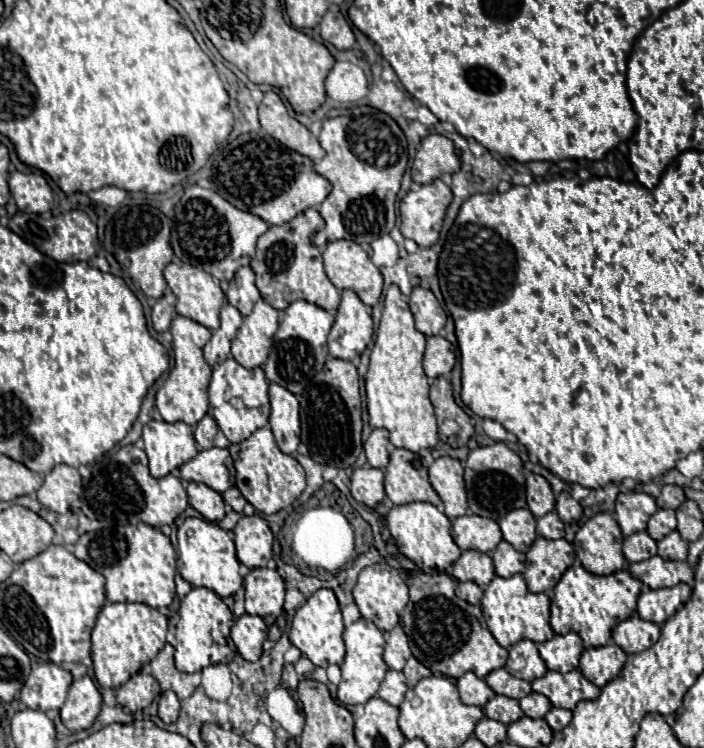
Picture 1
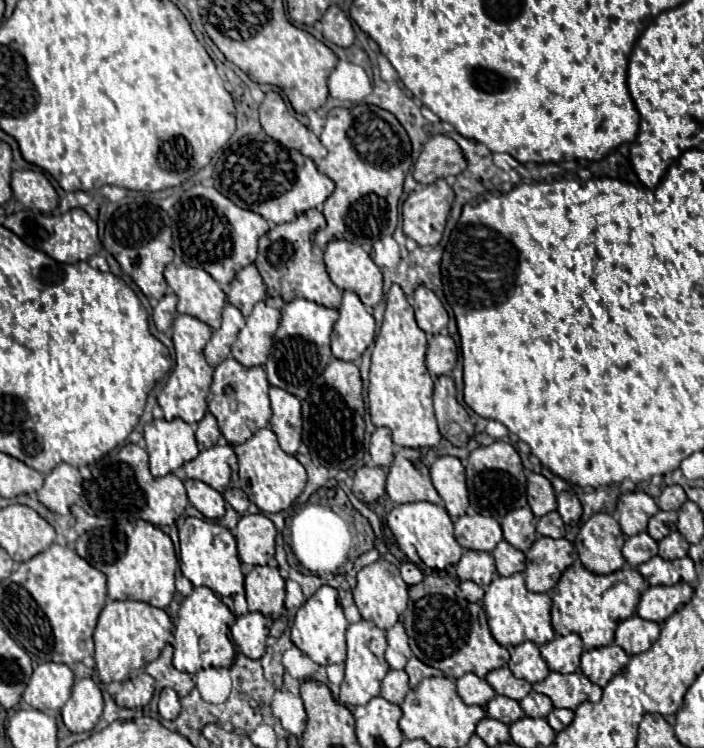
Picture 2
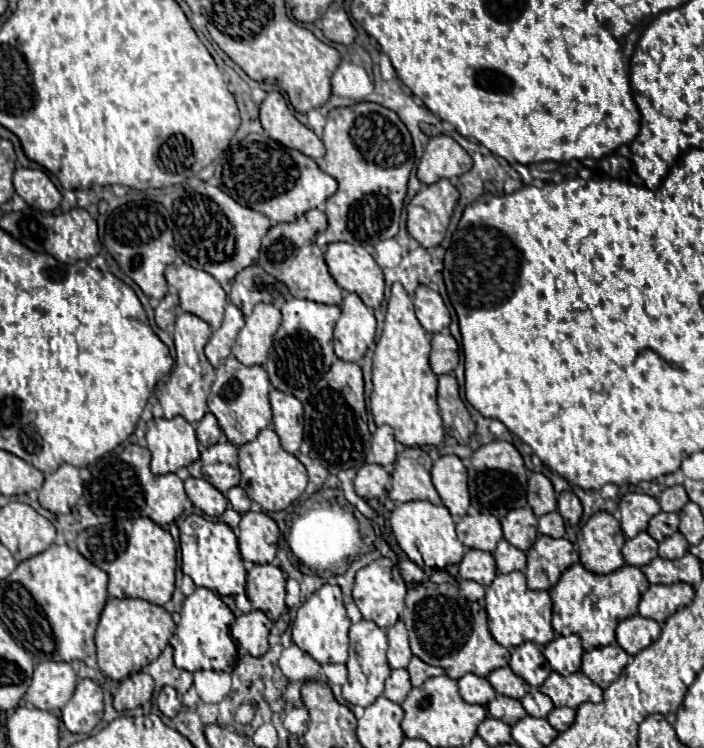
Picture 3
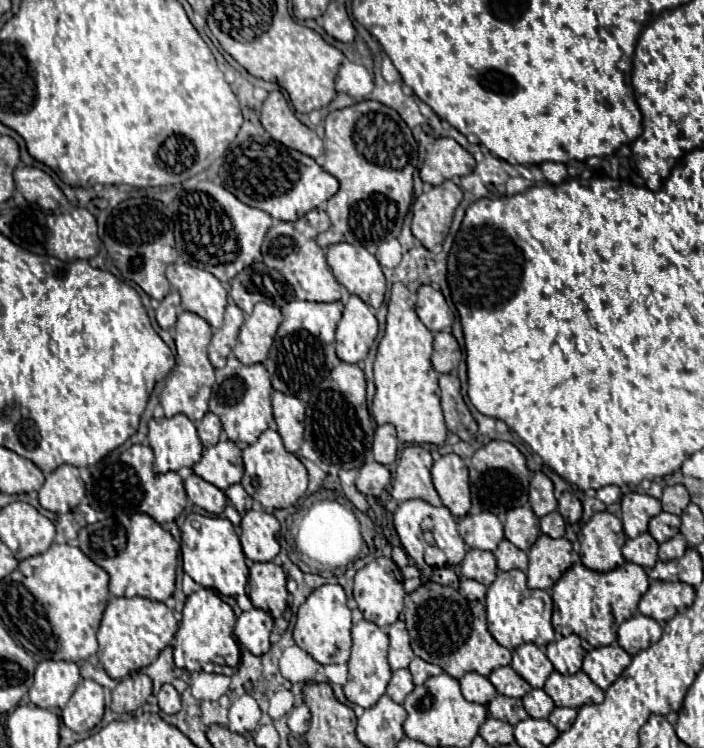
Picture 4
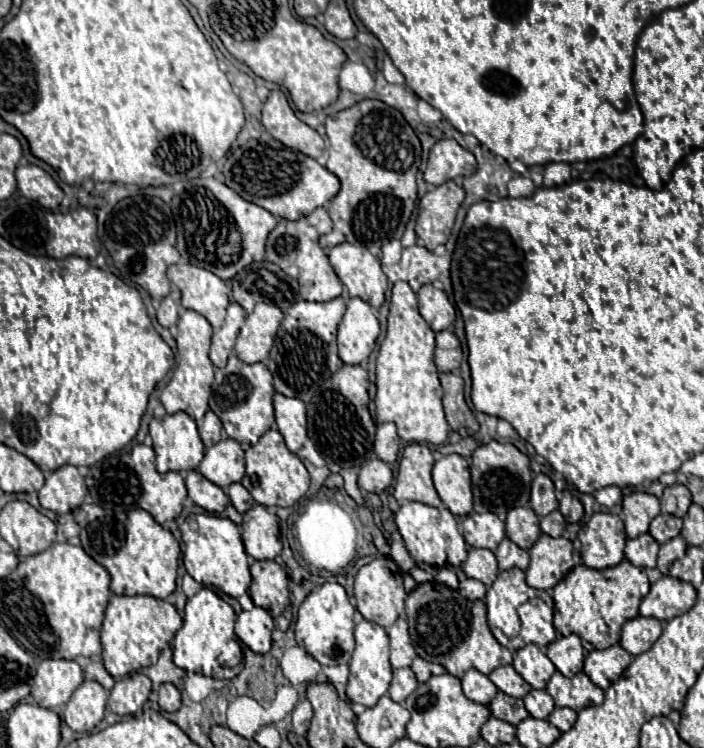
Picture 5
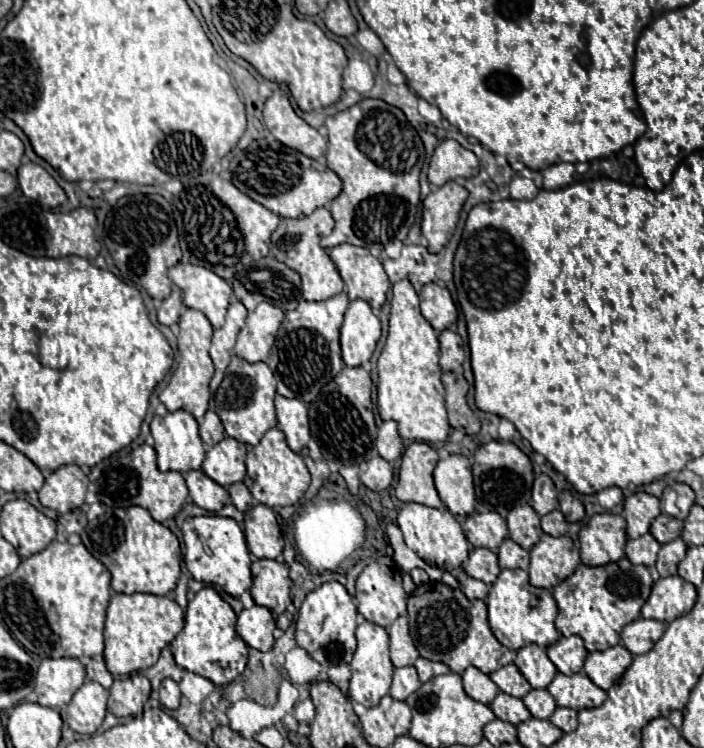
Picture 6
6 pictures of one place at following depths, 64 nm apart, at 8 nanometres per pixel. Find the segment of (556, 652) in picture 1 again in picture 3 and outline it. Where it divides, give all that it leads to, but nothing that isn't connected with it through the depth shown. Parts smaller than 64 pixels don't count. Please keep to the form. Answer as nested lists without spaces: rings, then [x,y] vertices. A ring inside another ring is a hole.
[[[576,634],[556,636],[552,642],[548,642],[542,648],[542,654],[550,662],[554,672],[568,676],[580,670],[580,658],[584,654],[584,648]]]

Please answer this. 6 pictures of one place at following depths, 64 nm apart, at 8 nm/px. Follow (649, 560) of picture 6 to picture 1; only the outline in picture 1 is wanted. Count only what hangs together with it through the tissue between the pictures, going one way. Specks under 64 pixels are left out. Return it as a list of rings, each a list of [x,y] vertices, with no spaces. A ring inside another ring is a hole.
[[[646,532],[624,538],[624,556],[628,562],[642,562],[656,556],[656,542]]]

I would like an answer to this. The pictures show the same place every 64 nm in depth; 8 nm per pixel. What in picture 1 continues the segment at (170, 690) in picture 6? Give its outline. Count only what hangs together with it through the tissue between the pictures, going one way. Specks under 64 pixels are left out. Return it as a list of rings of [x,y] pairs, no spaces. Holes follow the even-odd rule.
[[[162,692],[160,702],[158,702],[158,716],[164,724],[172,724],[180,716],[180,700],[176,698],[174,692]]]

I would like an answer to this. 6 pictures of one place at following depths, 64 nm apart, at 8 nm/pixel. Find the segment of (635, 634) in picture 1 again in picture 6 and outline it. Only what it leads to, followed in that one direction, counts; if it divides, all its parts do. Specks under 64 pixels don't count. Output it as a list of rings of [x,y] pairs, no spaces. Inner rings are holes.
[[[638,618],[622,628],[622,646],[634,656],[652,650],[654,642],[664,634],[664,624],[658,620]]]

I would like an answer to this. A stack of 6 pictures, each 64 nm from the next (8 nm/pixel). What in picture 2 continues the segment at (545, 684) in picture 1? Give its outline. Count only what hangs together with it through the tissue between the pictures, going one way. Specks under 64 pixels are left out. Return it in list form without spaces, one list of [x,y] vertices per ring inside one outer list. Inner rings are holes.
[[[580,670],[568,676],[560,672],[550,672],[548,678],[534,684],[534,690],[548,696],[556,708],[576,710],[580,702],[598,702],[602,698],[602,688],[590,682]]]

